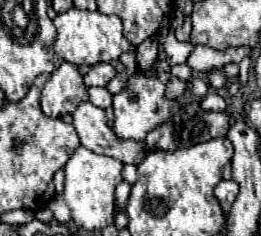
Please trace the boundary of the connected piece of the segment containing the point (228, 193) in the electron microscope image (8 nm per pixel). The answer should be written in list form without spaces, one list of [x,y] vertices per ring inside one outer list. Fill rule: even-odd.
[[[222,179],[222,181],[216,185],[214,195],[216,195],[216,199],[220,201],[220,205],[222,205],[224,213],[228,213],[228,209],[230,209],[230,205],[232,205],[232,201],[234,201],[234,199],[236,199],[236,195],[238,195],[238,183],[236,183],[236,181],[232,181],[232,179],[228,179],[228,181],[224,181],[224,179]]]

